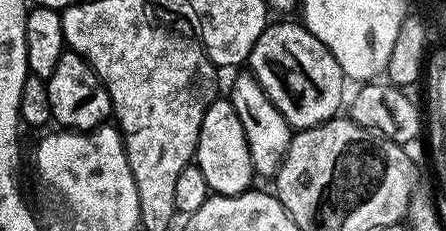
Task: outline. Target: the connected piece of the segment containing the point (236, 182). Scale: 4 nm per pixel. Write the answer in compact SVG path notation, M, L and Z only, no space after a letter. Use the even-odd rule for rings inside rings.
M216 97L206 108L206 116L202 116L202 128L198 132L194 165L202 172L202 176L206 176L206 184L212 194L238 196L244 194L253 185L254 171L250 160L250 148L246 144L246 132L242 128L242 120L238 120L238 112L234 112L234 104L227 97Z

